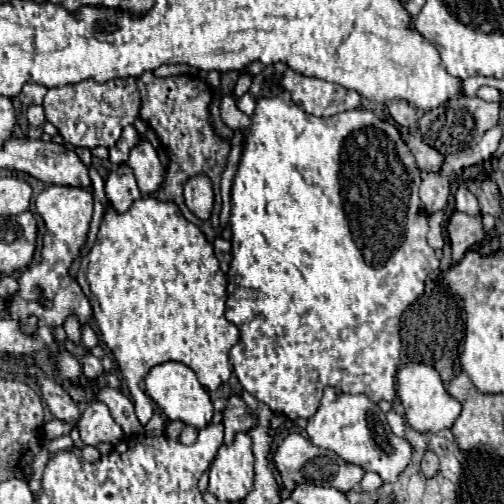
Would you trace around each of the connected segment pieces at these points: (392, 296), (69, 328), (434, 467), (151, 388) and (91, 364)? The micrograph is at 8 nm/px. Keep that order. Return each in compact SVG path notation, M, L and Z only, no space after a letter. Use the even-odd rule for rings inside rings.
M280 92L272 98L256 100L254 114L250 116L252 124L246 132L242 158L232 182L230 196L230 228L232 228L232 262L228 270L228 300L224 316L238 326L240 340L230 350L230 362L240 384L260 402L264 402L272 412L282 412L290 420L312 418L322 390L334 386L350 394L366 394L372 402L388 400L396 396L396 370L400 362L400 316L402 312L424 292L426 276L438 268L434 250L426 242L428 234L428 214L420 202L420 170L416 160L400 138L400 132L394 124L380 120L372 110L348 110L330 118L318 118L306 114L296 104L292 104L288 92ZM394 254L400 254L396 260L390 260ZM308 312L316 312L316 320L304 320Z
M70 316L64 324L64 330L68 334L68 338L74 342L74 344L80 344L80 324L76 320L76 316Z
M426 450L422 456L422 472L426 478L432 478L438 472L438 456L432 450Z
M164 362L150 368L144 378L144 388L148 396L162 408L162 412L170 420L182 420L184 424L190 424L196 430L206 428L208 422L212 420L214 412L212 412L212 402L208 392L202 388L196 374L182 362Z
M86 354L84 360L82 360L82 372L84 372L84 376L86 376L88 380L96 380L98 376L104 374L104 370L102 370L102 362L100 362L96 356Z

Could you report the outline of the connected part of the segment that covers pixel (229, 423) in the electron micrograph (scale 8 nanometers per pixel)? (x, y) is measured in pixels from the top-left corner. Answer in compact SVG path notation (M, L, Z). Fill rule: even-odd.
M232 394L228 398L228 404L224 408L224 416L222 416L222 424L224 424L224 442L228 444L228 440L232 440L232 436L236 432L248 432L248 428L252 428L254 418L248 412L248 406L244 404L244 400L236 394Z

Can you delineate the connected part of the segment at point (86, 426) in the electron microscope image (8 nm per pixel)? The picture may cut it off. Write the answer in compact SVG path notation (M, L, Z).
M92 402L84 410L80 422L78 422L78 432L84 444L96 446L100 442L110 442L118 444L124 438L122 428L114 422L108 406L104 402Z

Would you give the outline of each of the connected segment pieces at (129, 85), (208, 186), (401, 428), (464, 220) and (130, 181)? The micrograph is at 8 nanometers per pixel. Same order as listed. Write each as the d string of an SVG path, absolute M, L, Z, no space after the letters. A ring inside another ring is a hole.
M116 78L108 84L96 84L94 80L84 80L80 84L66 84L60 88L50 88L44 96L44 110L50 124L54 124L62 138L74 146L110 148L122 134L122 128L134 124L140 114L140 92L136 88L136 78Z
M204 174L188 180L188 184L184 186L184 201L198 218L207 220L211 215L214 204L212 182Z
M390 410L386 414L386 420L388 422L388 425L390 426L390 429L392 432L401 438L405 437L405 429L406 429L406 423L403 416L398 415L395 411Z
M454 212L450 222L448 222L448 236L452 244L452 260L460 262L460 258L470 250L476 242L484 238L484 228L482 220L468 216L464 212Z
M120 164L110 172L106 180L106 196L118 212L126 212L132 206L132 202L142 196L134 172L128 164Z

